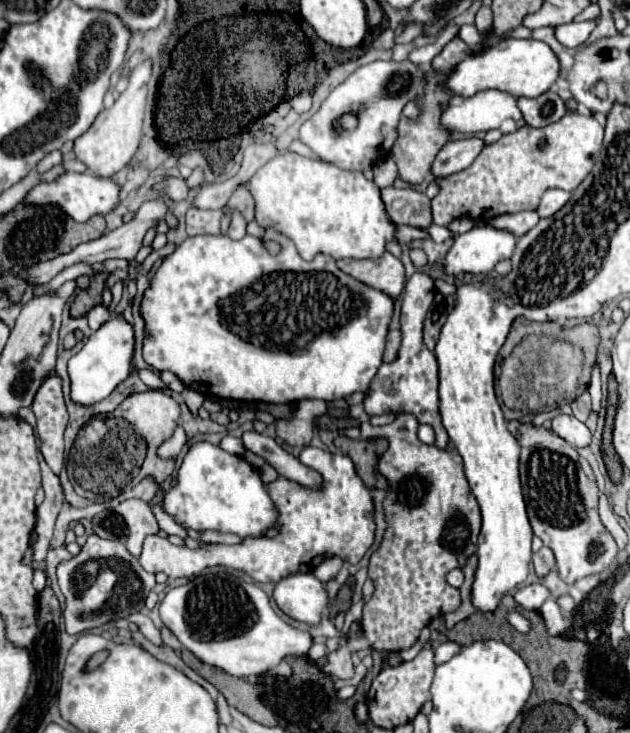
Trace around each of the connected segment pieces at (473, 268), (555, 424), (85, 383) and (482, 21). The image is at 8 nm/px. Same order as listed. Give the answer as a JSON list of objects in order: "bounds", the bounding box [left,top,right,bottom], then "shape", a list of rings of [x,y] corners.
[{"bounds":[442,225,516,277],"shape":[[[480,225],[456,235],[442,265],[444,273],[458,277],[464,273],[488,273],[502,259],[510,259],[516,245],[512,233],[500,233],[490,225]]]},{"bounds":[552,413,592,447],"shape":[[[564,413],[556,415],[552,419],[552,431],[564,437],[574,447],[588,447],[592,439],[590,429],[582,421],[578,421],[574,415],[564,415]]]},{"bounds":[68,315,134,405],"shape":[[[116,315],[108,319],[98,331],[94,331],[86,345],[68,361],[68,373],[72,381],[72,399],[82,405],[92,405],[106,399],[120,383],[124,383],[132,371],[134,355],[134,327]]]},{"bounds":[476,5,492,33],"shape":[[[482,5],[482,7],[478,9],[478,13],[476,13],[476,27],[478,27],[482,33],[488,33],[488,31],[490,31],[490,27],[492,27],[492,11],[490,11],[490,7]]]}]

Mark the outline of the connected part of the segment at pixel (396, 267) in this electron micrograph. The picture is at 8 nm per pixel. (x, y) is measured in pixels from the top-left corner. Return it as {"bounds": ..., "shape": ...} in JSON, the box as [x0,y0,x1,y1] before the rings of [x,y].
{"bounds":[336,253,404,299],"shape":[[[384,253],[380,259],[340,259],[336,263],[344,273],[394,299],[404,289],[404,265],[392,253]]]}

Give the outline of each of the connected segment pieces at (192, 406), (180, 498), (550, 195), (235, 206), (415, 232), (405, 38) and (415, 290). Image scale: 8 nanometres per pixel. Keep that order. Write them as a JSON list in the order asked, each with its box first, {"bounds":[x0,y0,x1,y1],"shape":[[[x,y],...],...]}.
[{"bounds":[182,387,204,417],"shape":[[[188,387],[182,391],[182,395],[184,395],[184,401],[186,401],[190,413],[192,413],[194,417],[198,417],[198,409],[200,409],[200,405],[202,405],[202,401],[204,401],[204,395],[202,395],[202,393],[196,393],[194,389],[188,389]]]},{"bounds":[162,441,276,537],"shape":[[[208,441],[194,443],[188,449],[178,471],[178,485],[166,491],[162,507],[176,519],[176,523],[194,531],[214,529],[236,533],[240,537],[256,537],[276,523],[276,509],[258,471],[242,457],[230,455]]]},{"bounds":[538,189,570,217],"shape":[[[550,189],[544,193],[540,205],[538,205],[538,215],[540,217],[552,217],[556,211],[560,211],[570,199],[568,191],[560,191],[560,189]]]},{"bounds":[228,185,254,221],"shape":[[[240,185],[232,193],[232,197],[228,201],[228,209],[230,209],[230,213],[232,211],[240,211],[246,221],[252,221],[254,219],[254,201],[252,201],[252,195],[248,193],[248,189],[244,185]]]},{"bounds":[396,225,430,244],"shape":[[[396,225],[396,241],[400,244],[406,244],[413,240],[427,238],[430,238],[430,236],[423,229],[405,225]]]},{"bounds":[394,23,421,44],"shape":[[[412,23],[406,27],[406,30],[402,34],[395,36],[394,43],[395,44],[410,43],[417,36],[419,36],[420,31],[421,31],[420,23]]]},{"bounds":[364,273,448,449],"shape":[[[414,273],[412,279],[406,283],[406,293],[402,301],[402,347],[398,351],[396,361],[384,363],[376,377],[372,379],[370,389],[366,391],[364,409],[372,415],[384,415],[384,413],[412,413],[418,423],[426,423],[436,433],[436,447],[446,449],[448,447],[448,435],[446,429],[440,423],[438,413],[438,365],[432,351],[426,349],[422,343],[422,323],[426,317],[426,311],[432,308],[434,301],[434,281],[428,273]]]}]

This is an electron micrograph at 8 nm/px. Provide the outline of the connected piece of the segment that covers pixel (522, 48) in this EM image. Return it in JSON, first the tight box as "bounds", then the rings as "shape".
{"bounds":[446,39,560,97],"shape":[[[504,39],[484,53],[472,53],[460,61],[446,85],[460,97],[472,97],[480,91],[498,89],[512,97],[538,97],[546,93],[560,77],[560,61],[550,45],[536,39]]]}

